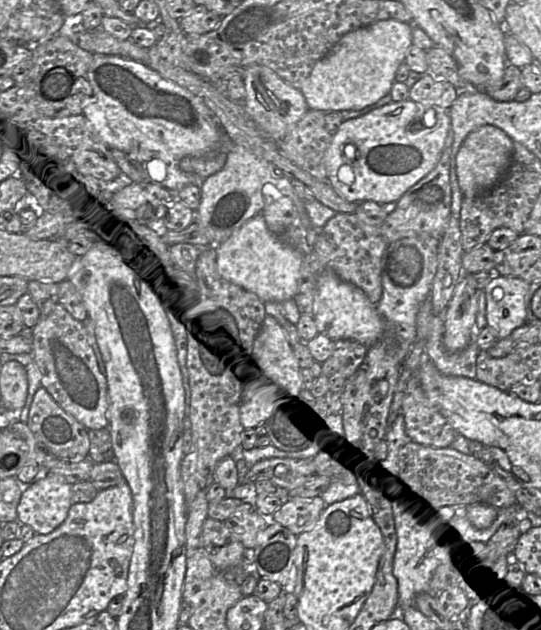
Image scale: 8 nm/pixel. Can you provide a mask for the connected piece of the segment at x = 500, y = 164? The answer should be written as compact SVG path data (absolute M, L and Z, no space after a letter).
M483 125L463 141L456 156L456 175L463 197L474 198L498 184L507 173L513 156L513 141L501 129Z

